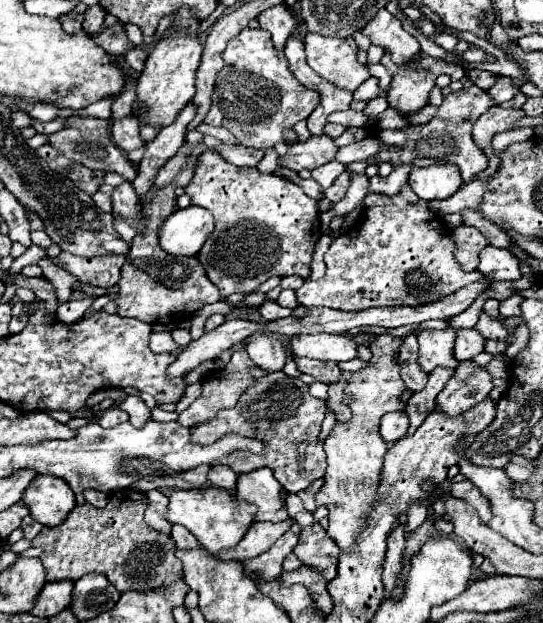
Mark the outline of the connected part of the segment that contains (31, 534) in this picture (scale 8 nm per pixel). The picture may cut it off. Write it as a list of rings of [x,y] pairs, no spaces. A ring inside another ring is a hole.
[[[26,516],[21,523],[23,529],[24,537],[26,539],[34,539],[42,530],[42,524],[34,521],[31,516]]]

